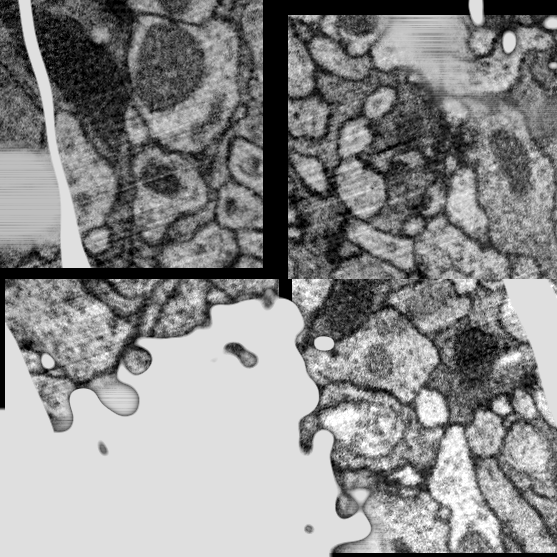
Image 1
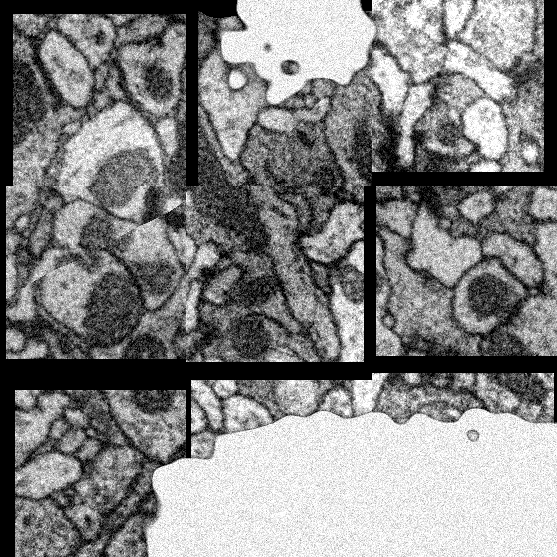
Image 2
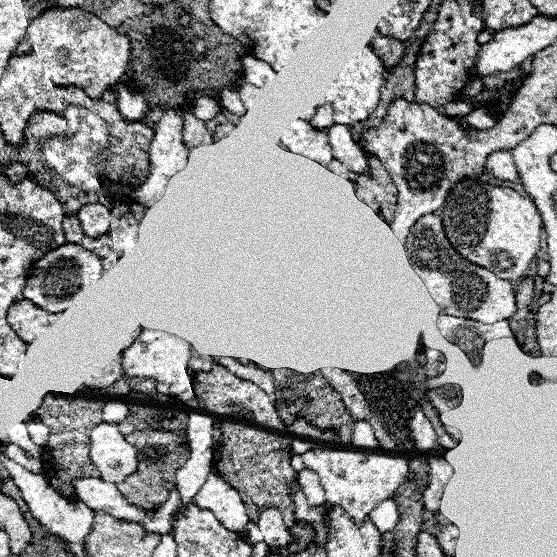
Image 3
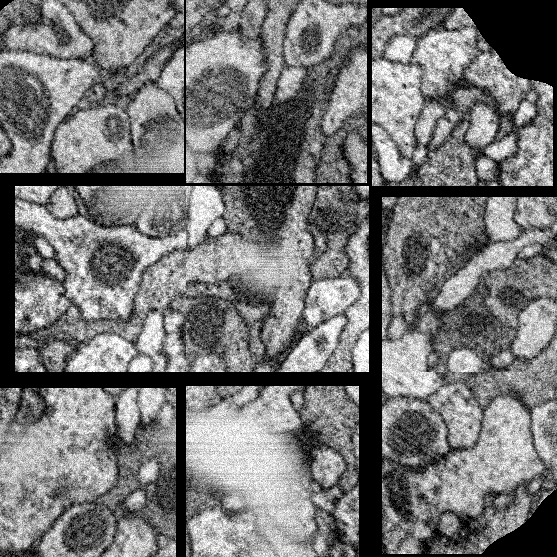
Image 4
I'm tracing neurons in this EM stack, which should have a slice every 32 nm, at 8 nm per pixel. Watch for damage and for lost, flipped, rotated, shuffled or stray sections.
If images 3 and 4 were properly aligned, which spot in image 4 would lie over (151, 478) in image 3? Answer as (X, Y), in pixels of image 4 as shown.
(527, 280)

